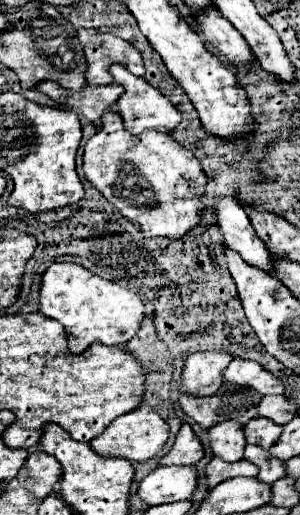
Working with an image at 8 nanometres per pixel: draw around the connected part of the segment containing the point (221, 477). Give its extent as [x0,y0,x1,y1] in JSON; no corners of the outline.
[206,459,258,487]

